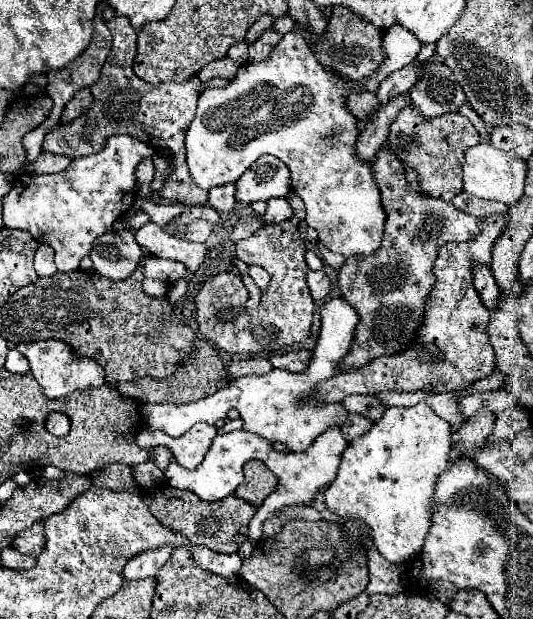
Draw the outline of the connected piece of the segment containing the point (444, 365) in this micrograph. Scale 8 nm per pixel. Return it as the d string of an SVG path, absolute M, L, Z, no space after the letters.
M508 215L488 217L484 231L468 243L444 243L440 247L438 259L434 261L436 283L426 299L424 319L416 331L416 339L408 349L396 355L382 355L372 359L368 365L352 371L342 371L330 377L320 385L320 401L342 403L344 397L354 393L382 393L382 391L432 391L432 393L450 393L462 391L472 381L484 379L494 371L494 349L488 341L488 321L490 311L480 301L472 285L470 263L490 261L490 249L498 235L504 231Z

